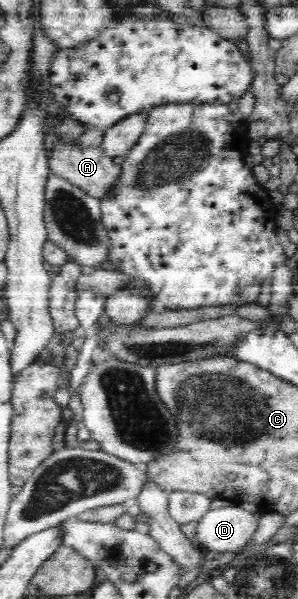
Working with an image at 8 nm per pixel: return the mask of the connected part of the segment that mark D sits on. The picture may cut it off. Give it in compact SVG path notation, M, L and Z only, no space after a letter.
M224 505L201 516L197 521L196 538L202 550L236 552L254 536L258 521L258 514L252 514L240 505Z

